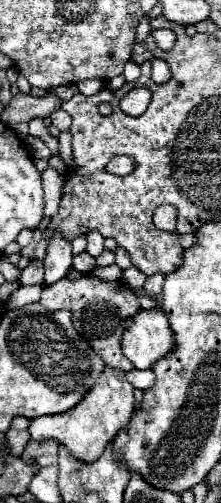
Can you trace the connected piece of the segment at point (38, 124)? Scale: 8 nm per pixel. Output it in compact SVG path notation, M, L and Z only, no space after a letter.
M39 118L31 120L31 122L29 122L29 134L35 136L35 138L41 138L41 140L49 146L49 150L51 150L53 154L59 154L59 142L57 142L57 138L53 138L53 136L49 134L47 126L43 124L43 120L39 120Z

